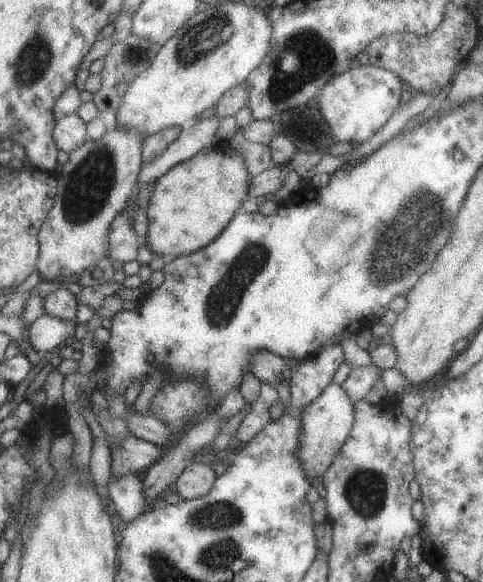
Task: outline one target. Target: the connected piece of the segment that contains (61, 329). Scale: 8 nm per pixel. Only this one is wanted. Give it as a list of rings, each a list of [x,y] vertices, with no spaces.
[[[43,312],[27,327],[28,340],[36,353],[54,353],[74,334],[75,325],[74,321],[65,321]]]

